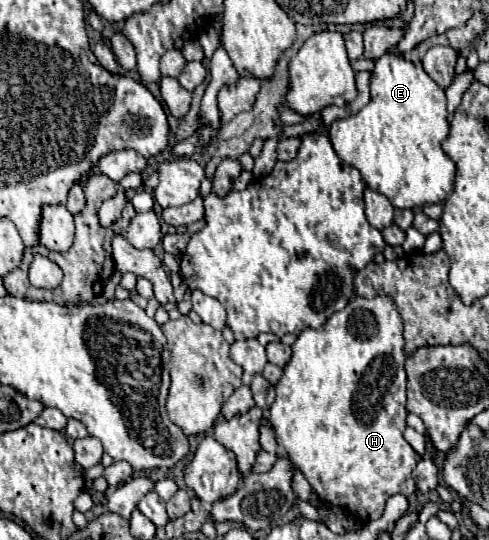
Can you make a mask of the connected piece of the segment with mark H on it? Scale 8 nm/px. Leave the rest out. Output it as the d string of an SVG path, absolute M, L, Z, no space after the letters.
M356 296L356 298L352 298L348 302L348 306L344 310L332 314L320 330L308 328L308 330L302 330L300 332L300 336L292 344L292 358L284 366L284 374L282 374L280 382L276 384L276 400L270 406L270 410L268 410L268 420L272 422L272 428L276 430L278 444L284 446L288 458L306 476L306 480L312 484L314 492L318 496L322 496L326 502L338 504L346 512L352 512L352 516L358 522L362 522L362 524L380 518L382 512L384 512L386 500L390 496L394 496L394 494L410 496L416 490L416 484L414 484L414 478L412 478L412 470L418 464L420 456L404 440L406 414L408 414L406 412L406 372L404 372L406 348L404 348L404 344L406 342L404 342L404 336L402 336L402 318L400 318L400 312L398 312L394 300L390 296L376 296L376 298L360 298L360 296Z

